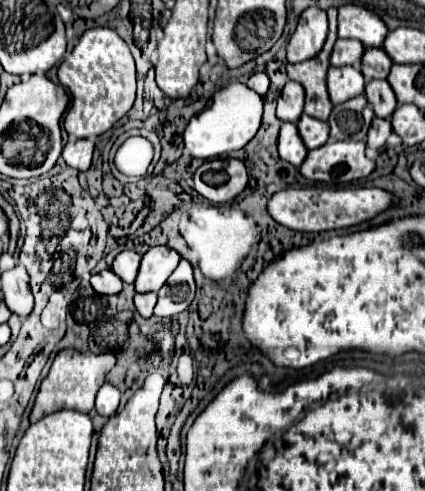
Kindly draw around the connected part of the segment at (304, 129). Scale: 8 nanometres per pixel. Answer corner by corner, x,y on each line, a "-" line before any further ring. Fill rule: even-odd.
303,115
299,119
297,129
299,129
299,135
307,149
317,149
317,147
325,145
329,139
329,125
325,121
313,119
309,115

